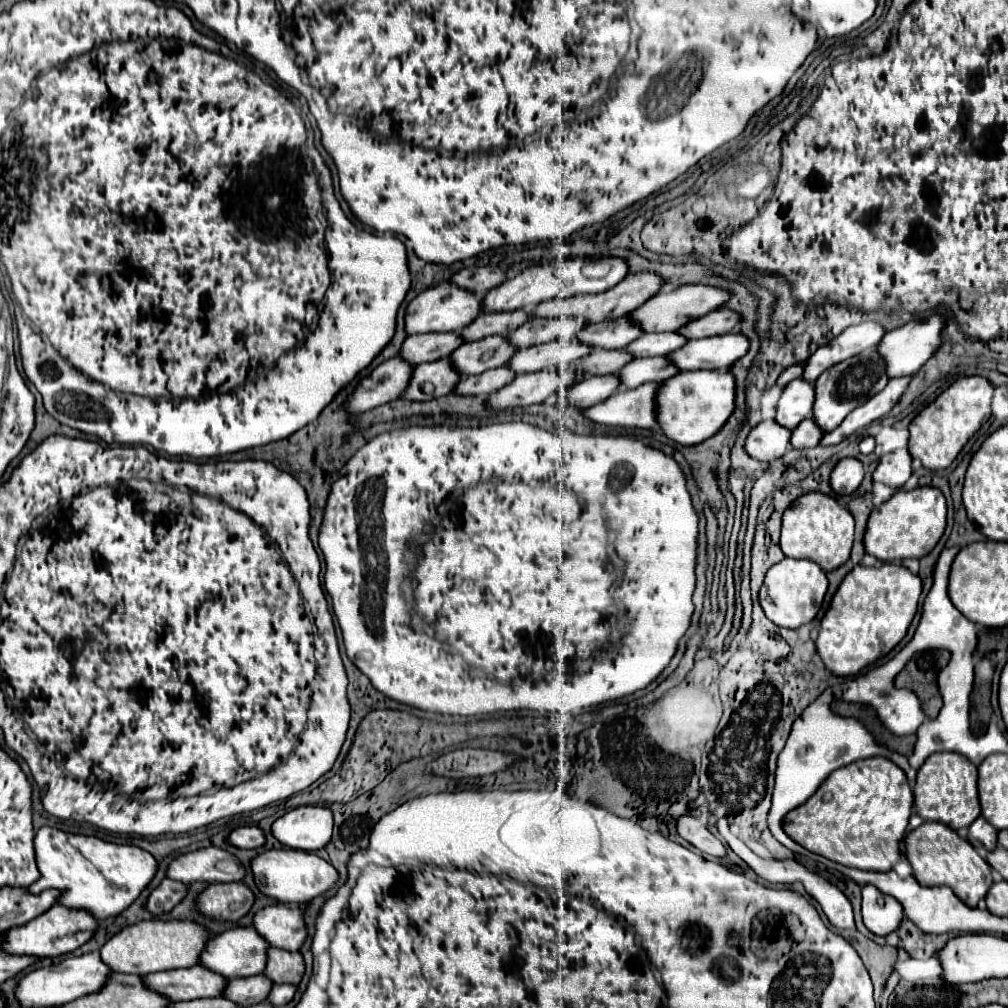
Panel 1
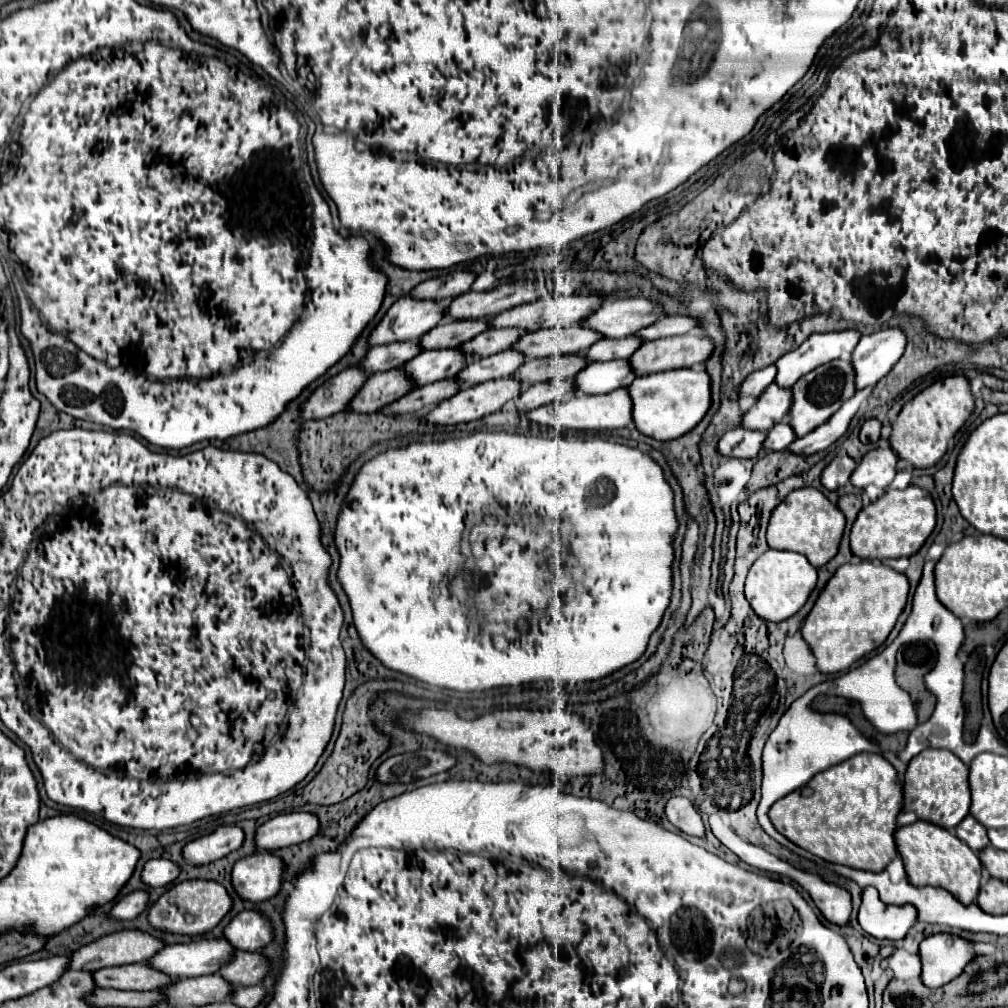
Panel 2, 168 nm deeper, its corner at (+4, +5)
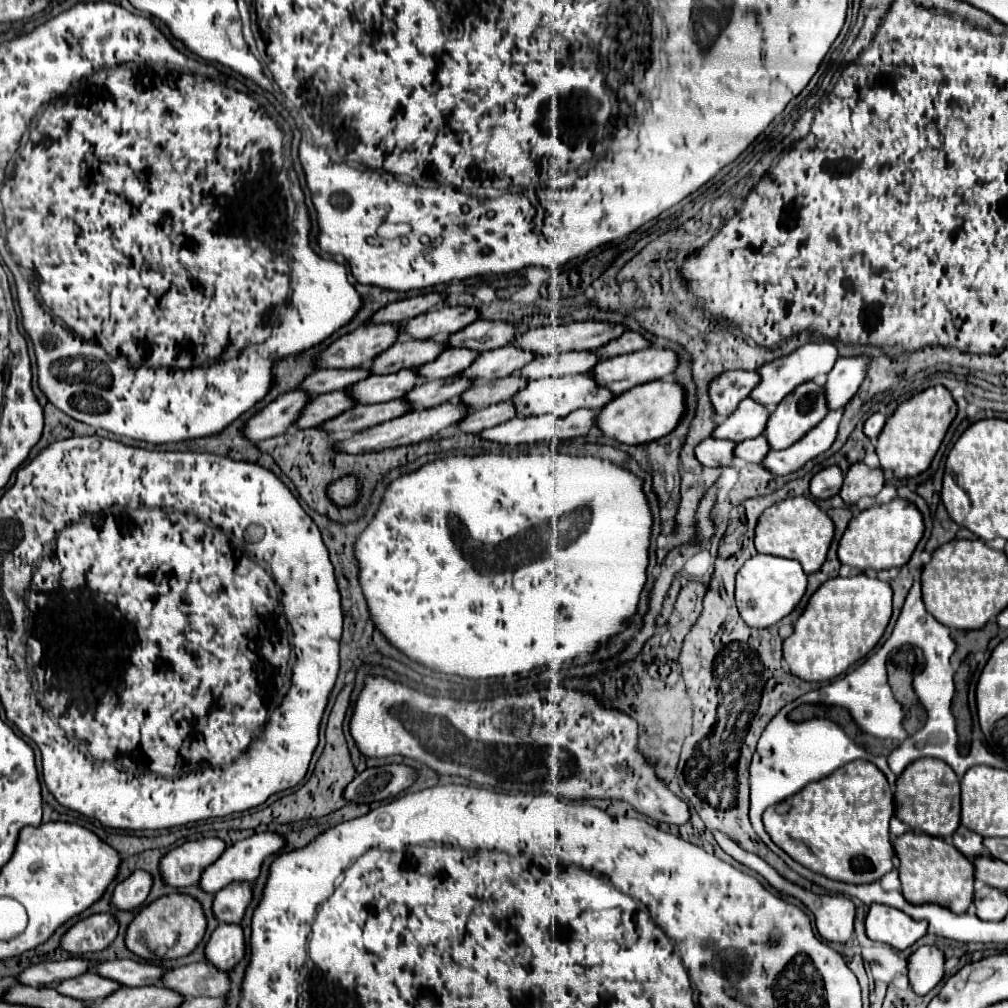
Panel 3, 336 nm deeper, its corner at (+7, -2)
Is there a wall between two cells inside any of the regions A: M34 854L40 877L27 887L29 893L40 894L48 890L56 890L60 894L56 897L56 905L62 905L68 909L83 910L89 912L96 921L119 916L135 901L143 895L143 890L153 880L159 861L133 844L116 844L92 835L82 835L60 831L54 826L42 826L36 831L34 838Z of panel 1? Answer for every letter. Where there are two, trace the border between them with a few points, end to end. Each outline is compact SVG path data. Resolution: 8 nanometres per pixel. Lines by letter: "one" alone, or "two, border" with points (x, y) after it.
A: one

